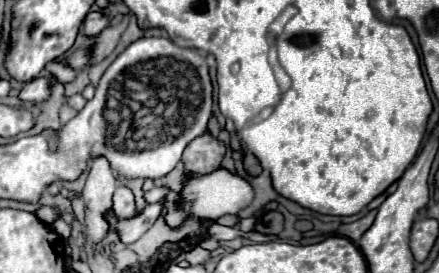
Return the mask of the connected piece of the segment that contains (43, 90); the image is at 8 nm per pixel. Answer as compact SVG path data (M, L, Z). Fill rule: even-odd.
M36 78L34 82L28 82L22 92L20 92L20 100L24 102L44 102L48 100L52 94L52 78Z

